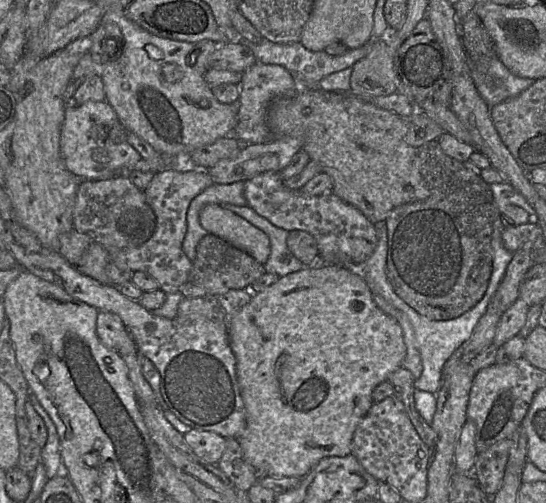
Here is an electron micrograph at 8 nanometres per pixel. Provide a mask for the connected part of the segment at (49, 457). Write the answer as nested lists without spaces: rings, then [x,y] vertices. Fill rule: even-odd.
[[[32,392],[29,393],[28,401],[37,414],[43,419],[47,429],[47,441],[42,449],[40,464],[43,465],[48,480],[51,480],[62,473],[59,437],[56,426]]]

